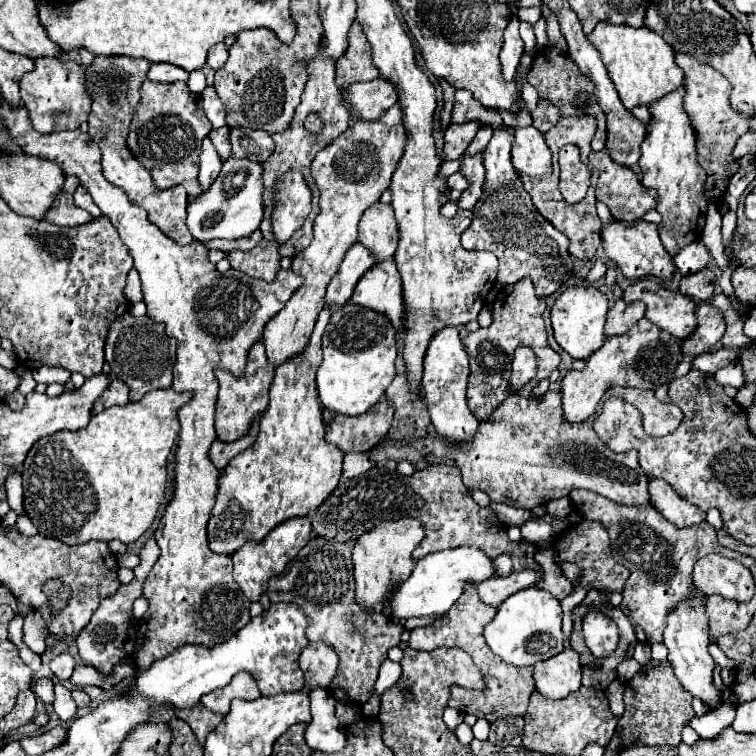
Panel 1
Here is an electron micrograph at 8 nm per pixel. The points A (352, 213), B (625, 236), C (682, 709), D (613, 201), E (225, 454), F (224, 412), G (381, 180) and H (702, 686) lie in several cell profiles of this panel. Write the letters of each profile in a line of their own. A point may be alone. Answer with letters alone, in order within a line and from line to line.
A G
B
C
D
E
F
H

